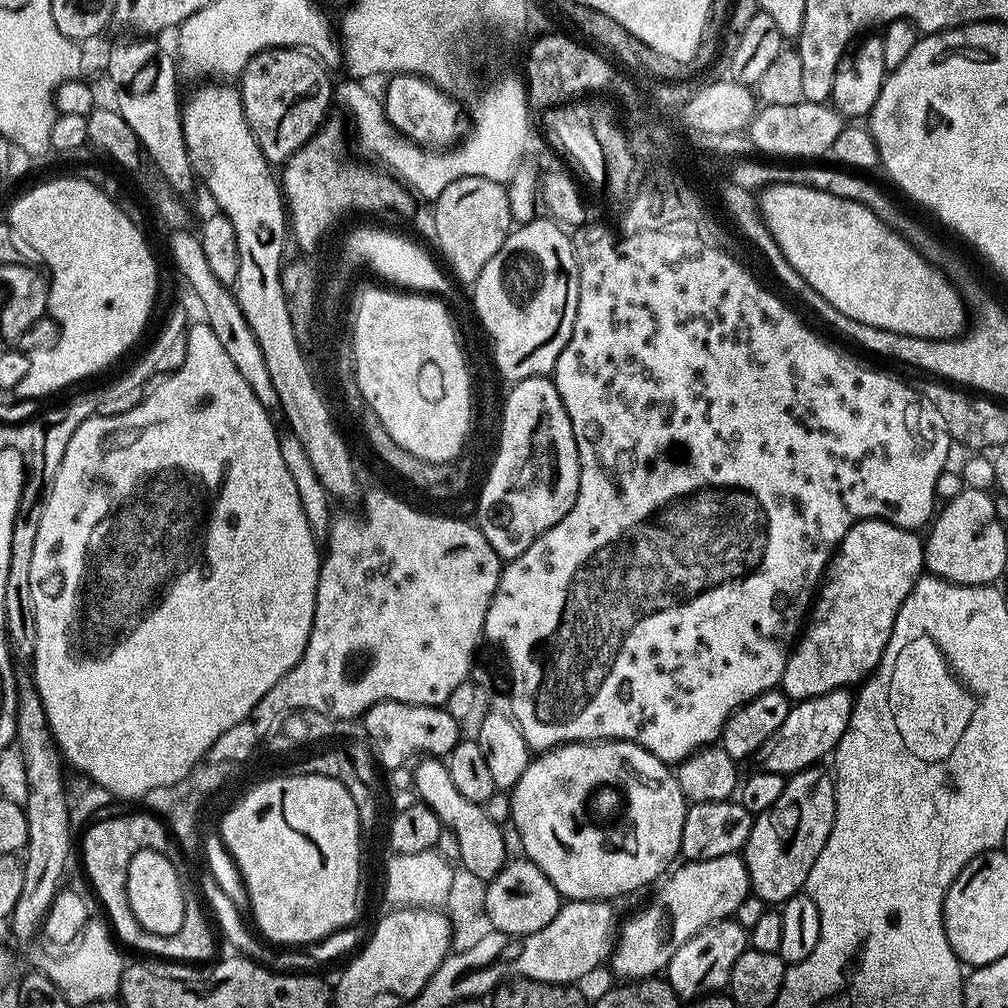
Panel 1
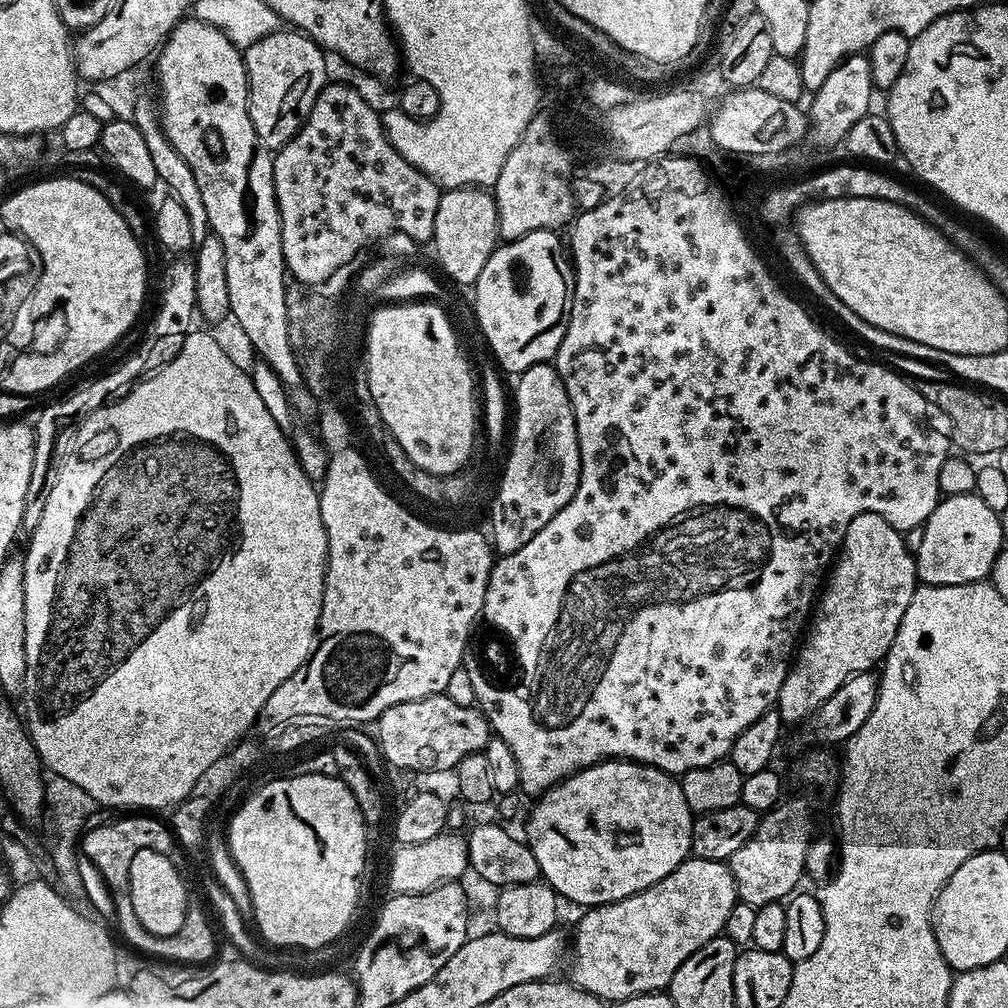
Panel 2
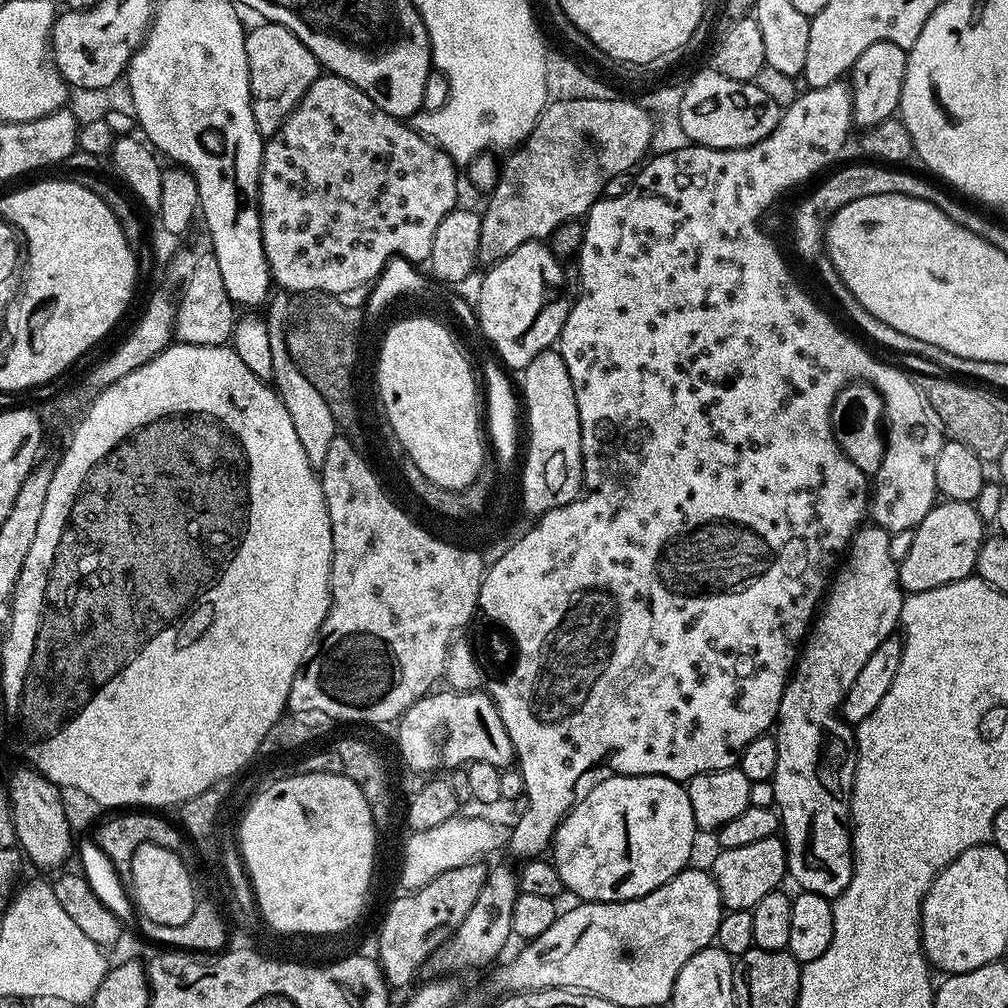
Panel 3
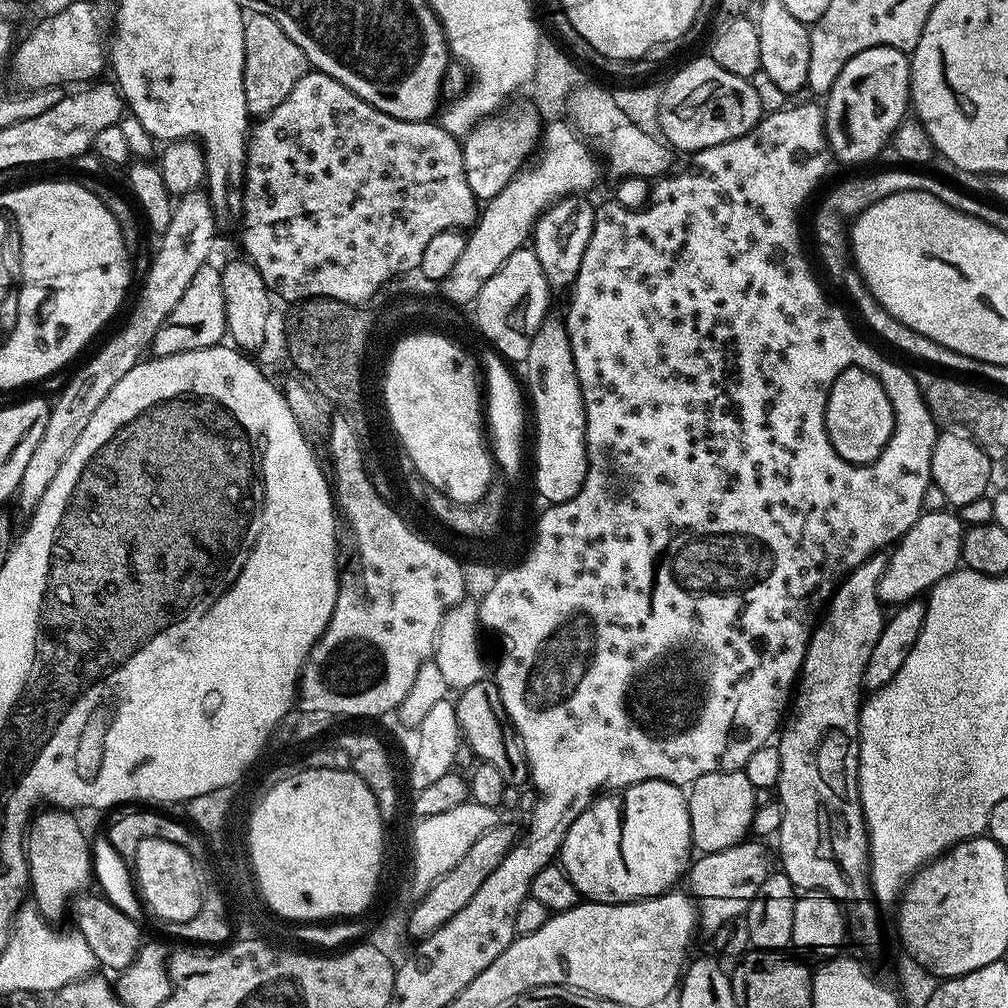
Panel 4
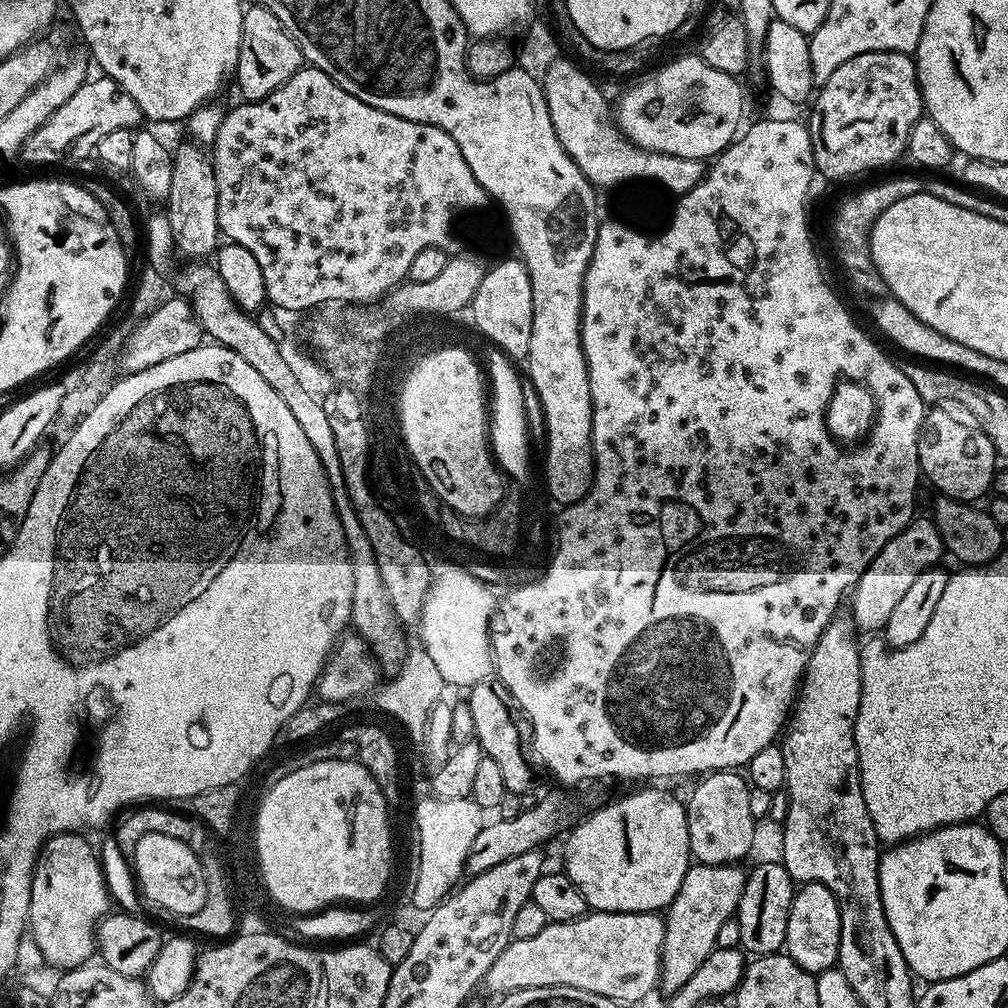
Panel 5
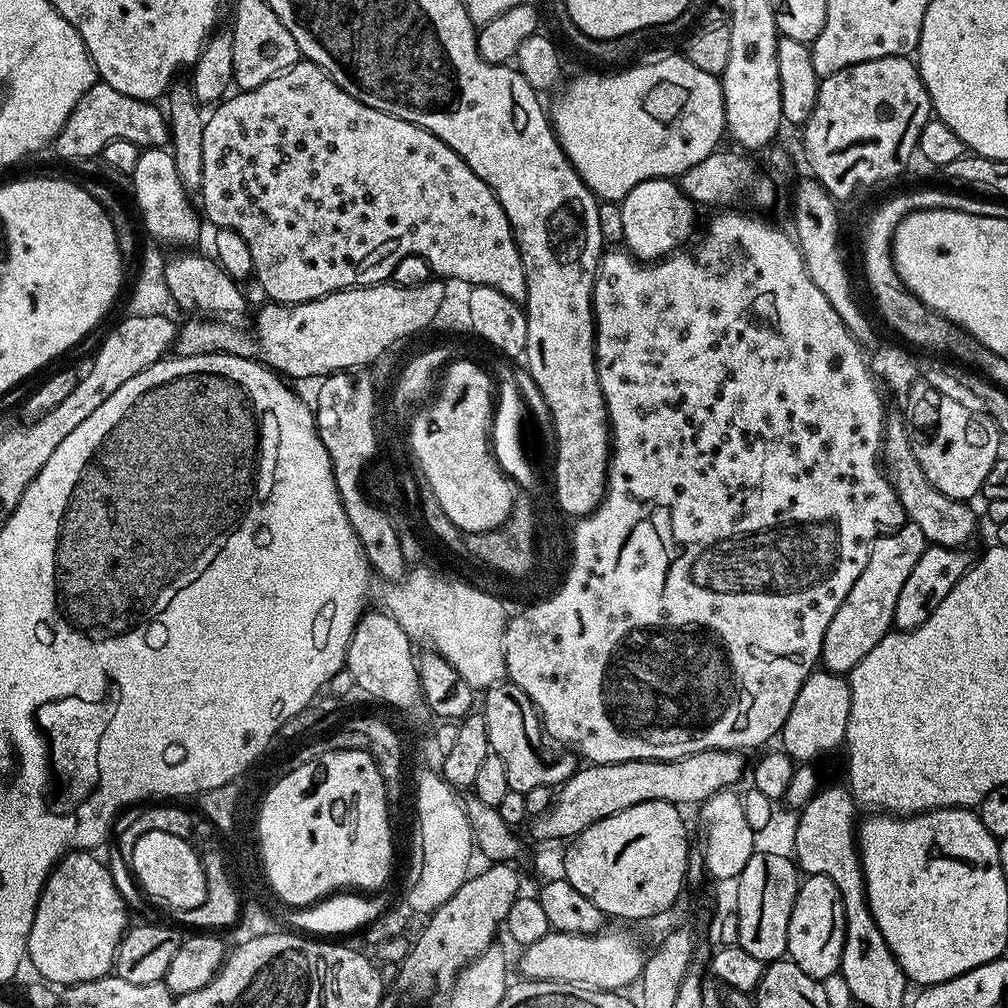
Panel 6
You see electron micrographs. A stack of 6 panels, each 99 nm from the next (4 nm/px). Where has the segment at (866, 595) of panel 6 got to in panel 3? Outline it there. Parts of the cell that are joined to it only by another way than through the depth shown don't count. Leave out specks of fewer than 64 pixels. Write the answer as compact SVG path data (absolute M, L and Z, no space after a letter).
M944 500L933 504L923 522L911 533L912 541L909 542L904 557L902 555L899 557L900 587L908 594L925 592L934 590L938 586L946 586L950 582L965 580L967 576L973 575L976 570L978 550L986 539L984 528L986 522L978 514L975 503L966 500Z

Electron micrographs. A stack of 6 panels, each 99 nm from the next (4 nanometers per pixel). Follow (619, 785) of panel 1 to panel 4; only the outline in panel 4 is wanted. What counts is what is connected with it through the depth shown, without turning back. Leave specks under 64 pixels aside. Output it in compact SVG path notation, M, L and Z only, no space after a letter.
M647 780L631 784L628 788L613 790L599 798L593 799L592 805L570 826L570 830L564 835L564 841L560 847L559 863L566 870L570 882L580 891L581 897L585 901L598 904L626 904L630 900L644 900L647 896L660 896L669 891L676 879L683 877L690 867L690 861L693 859L694 849L692 847L692 835L690 834L690 814L688 813L688 797L685 789L679 784L671 784L665 780Z

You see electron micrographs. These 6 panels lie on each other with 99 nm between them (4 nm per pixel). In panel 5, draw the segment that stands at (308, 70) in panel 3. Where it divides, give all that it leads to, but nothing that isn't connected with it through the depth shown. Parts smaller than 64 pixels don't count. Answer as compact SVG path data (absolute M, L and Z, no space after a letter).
M255 3L245 7L242 18L242 42L234 73L234 81L236 80L237 86L240 87L240 92L244 95L241 97L245 101L266 98L271 92L278 90L282 82L289 80L304 63L304 55L294 42L294 38L290 38L282 22L278 22L278 18L270 14L270 10Z

